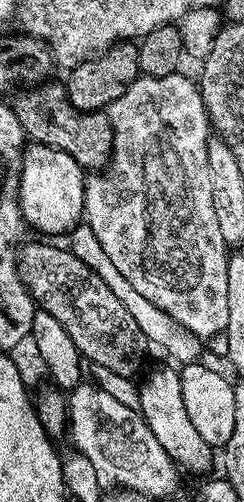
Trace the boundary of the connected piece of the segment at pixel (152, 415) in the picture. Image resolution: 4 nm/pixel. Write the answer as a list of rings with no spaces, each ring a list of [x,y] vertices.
[[[175,367],[173,369],[156,368],[144,381],[139,381],[138,387],[140,392],[139,413],[144,417],[146,426],[150,426],[154,438],[158,438],[162,450],[166,450],[166,454],[185,473],[187,473],[186,471],[206,471],[212,464],[214,450],[202,438],[202,434],[198,434],[194,422],[190,422],[186,401],[182,399],[182,382],[179,371]]]

